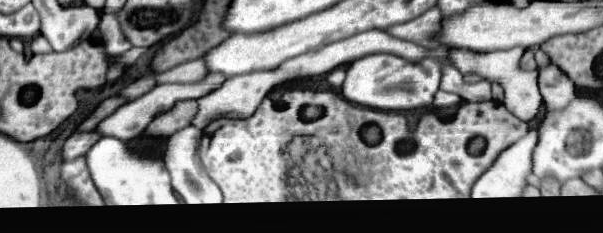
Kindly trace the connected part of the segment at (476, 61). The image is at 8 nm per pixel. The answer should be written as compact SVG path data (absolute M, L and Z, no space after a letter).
M511 48L511 50L499 50L499 52L471 52L471 50L449 50L447 60L459 68L463 76L475 74L487 82L499 82L505 90L505 108L515 114L523 122L531 122L537 118L539 108L543 104L539 86L537 86L537 72L527 72L521 68L521 56L525 48Z

